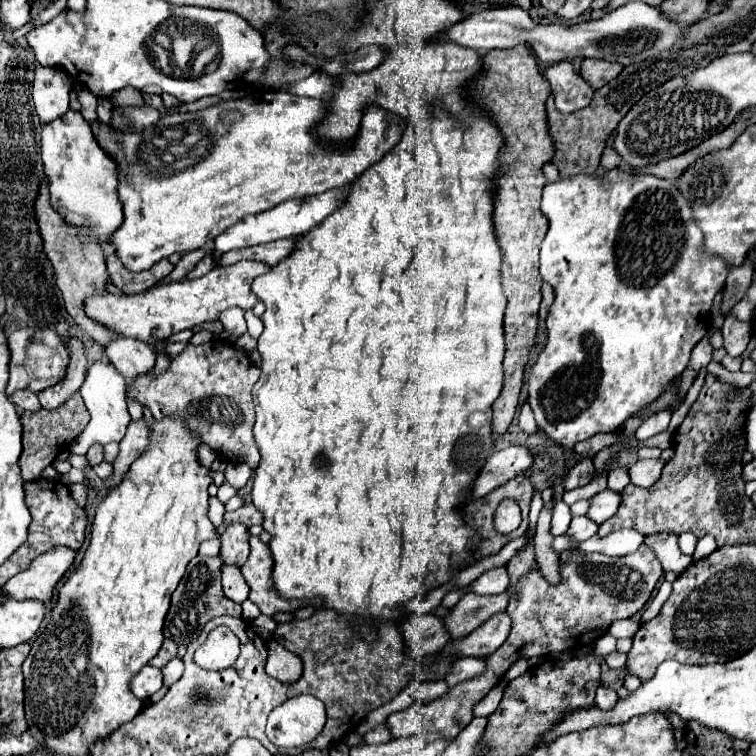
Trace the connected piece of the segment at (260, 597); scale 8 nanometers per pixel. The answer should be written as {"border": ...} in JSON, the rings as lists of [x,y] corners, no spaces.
{"border":[[[250,537],[250,555],[242,565],[242,575],[250,585],[250,601],[256,603],[264,615],[274,615],[278,611],[294,613],[300,607],[320,605],[320,601],[288,601],[276,593],[272,585],[272,553],[258,537]]]}

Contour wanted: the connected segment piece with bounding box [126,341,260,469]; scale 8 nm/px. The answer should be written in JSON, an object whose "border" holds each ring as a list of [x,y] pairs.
{"border":[[[212,341],[198,347],[188,343],[178,357],[170,359],[170,365],[162,375],[148,371],[142,377],[132,379],[126,387],[126,395],[150,409],[156,419],[164,419],[168,413],[180,415],[220,457],[256,469],[260,453],[252,435],[254,401],[250,393],[258,377],[260,367],[254,365],[242,349],[232,347],[232,343]]]}

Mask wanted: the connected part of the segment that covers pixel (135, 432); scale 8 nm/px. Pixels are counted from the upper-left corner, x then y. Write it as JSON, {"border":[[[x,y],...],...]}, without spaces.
{"border":[[[142,419],[142,421],[132,421],[132,423],[128,425],[126,437],[120,441],[118,457],[116,457],[116,461],[112,463],[114,473],[112,473],[112,477],[106,481],[106,487],[116,487],[116,485],[124,479],[124,475],[126,475],[128,467],[132,465],[132,461],[134,461],[136,457],[140,457],[140,453],[146,451],[148,443],[150,443],[150,441],[148,441],[148,427],[146,427],[144,419]]]}

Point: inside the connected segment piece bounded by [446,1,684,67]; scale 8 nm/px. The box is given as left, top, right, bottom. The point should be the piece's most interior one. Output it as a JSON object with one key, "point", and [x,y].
{"point":[635,31]}

